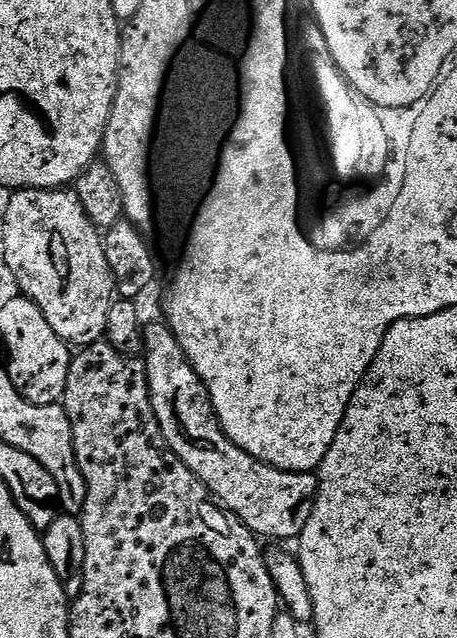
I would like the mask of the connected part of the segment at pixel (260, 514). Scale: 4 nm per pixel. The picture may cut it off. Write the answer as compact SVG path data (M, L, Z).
M148 322L144 326L143 350L153 413L169 449L189 465L212 496L256 537L298 540L305 525L309 525L309 517L315 508L318 478L309 471L282 471L270 467L229 441L213 409L209 389L205 389L193 365L189 365L185 349L181 349L166 322Z

